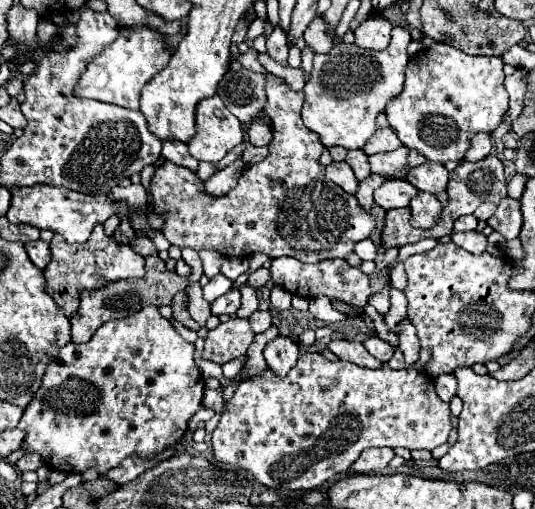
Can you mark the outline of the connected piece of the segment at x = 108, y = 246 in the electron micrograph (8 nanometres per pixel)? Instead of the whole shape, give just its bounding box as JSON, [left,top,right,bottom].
[44,226,144,318]

